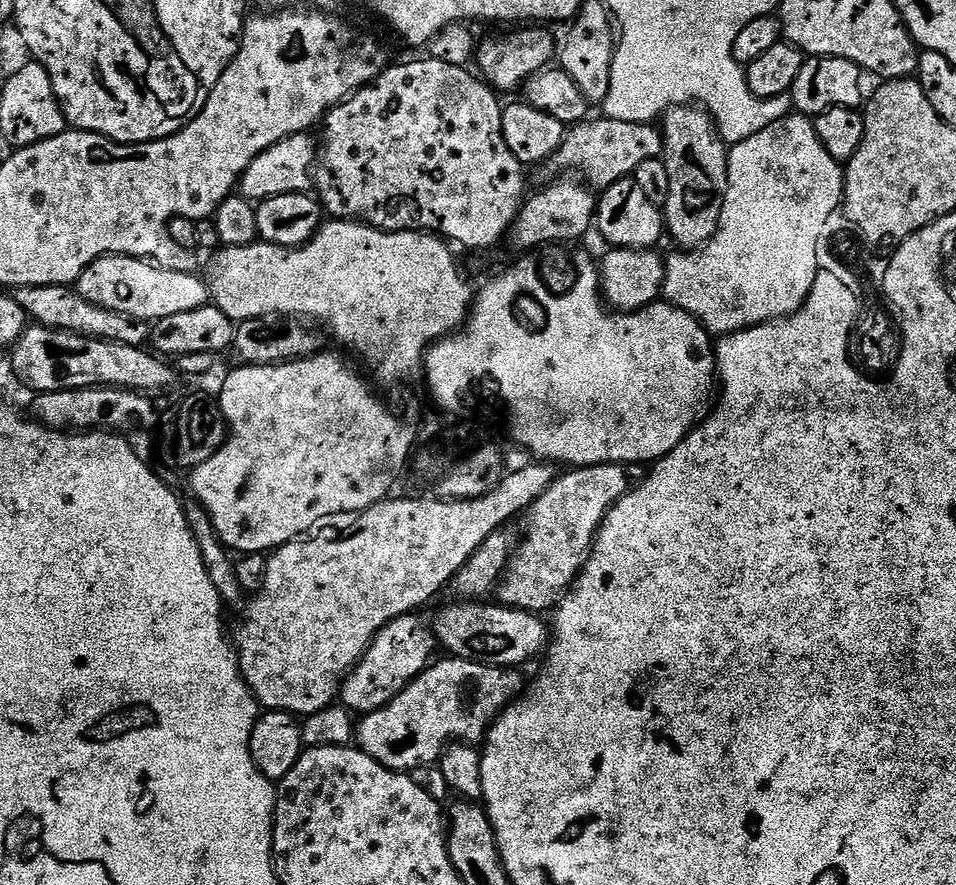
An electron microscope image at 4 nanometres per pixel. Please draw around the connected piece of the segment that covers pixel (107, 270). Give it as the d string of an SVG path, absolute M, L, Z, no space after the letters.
M99 256L76 281L74 287L86 302L102 306L111 312L131 316L141 322L155 322L174 314L205 307L210 300L210 288L199 275L171 272L134 256Z

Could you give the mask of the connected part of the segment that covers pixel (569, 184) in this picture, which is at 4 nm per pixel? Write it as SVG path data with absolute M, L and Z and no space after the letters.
M560 178L560 181L557 182L557 184L552 184L549 186L549 188L544 188L541 190L541 192L536 192L527 197L525 199L523 207L520 208L519 215L516 216L516 222L512 225L512 230L510 233L510 241L512 240L512 244L516 248L521 248L522 251L524 251L524 254L528 254L531 252L528 252L531 250L531 248L536 248L535 250L543 249L545 246L560 246L563 245L565 242L580 242L580 239L583 238L584 235L587 234L588 231L593 231L594 228L594 221L596 218L596 210L598 207L598 196L595 191L587 183L579 182L580 184L575 184L575 179L572 178Z

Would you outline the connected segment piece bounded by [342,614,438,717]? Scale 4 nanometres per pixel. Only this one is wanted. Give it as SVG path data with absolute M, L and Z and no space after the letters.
M409 614L394 618L373 638L366 654L345 675L342 704L349 712L365 717L374 710L382 710L382 706L398 698L409 682L421 676L425 668L433 663L437 655L435 652L438 652L436 633L432 631L427 619L419 620L418 617Z

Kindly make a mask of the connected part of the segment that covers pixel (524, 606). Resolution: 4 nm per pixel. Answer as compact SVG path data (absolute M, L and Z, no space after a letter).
M599 464L589 468L573 468L557 475L555 482L534 502L526 513L528 529L519 541L518 547L498 585L499 603L510 608L521 608L523 612L544 614L544 611L555 609L562 597L576 582L576 577L588 561L592 545L596 542L596 532L600 529L608 511L619 500L631 492L641 479L642 468L639 464Z

